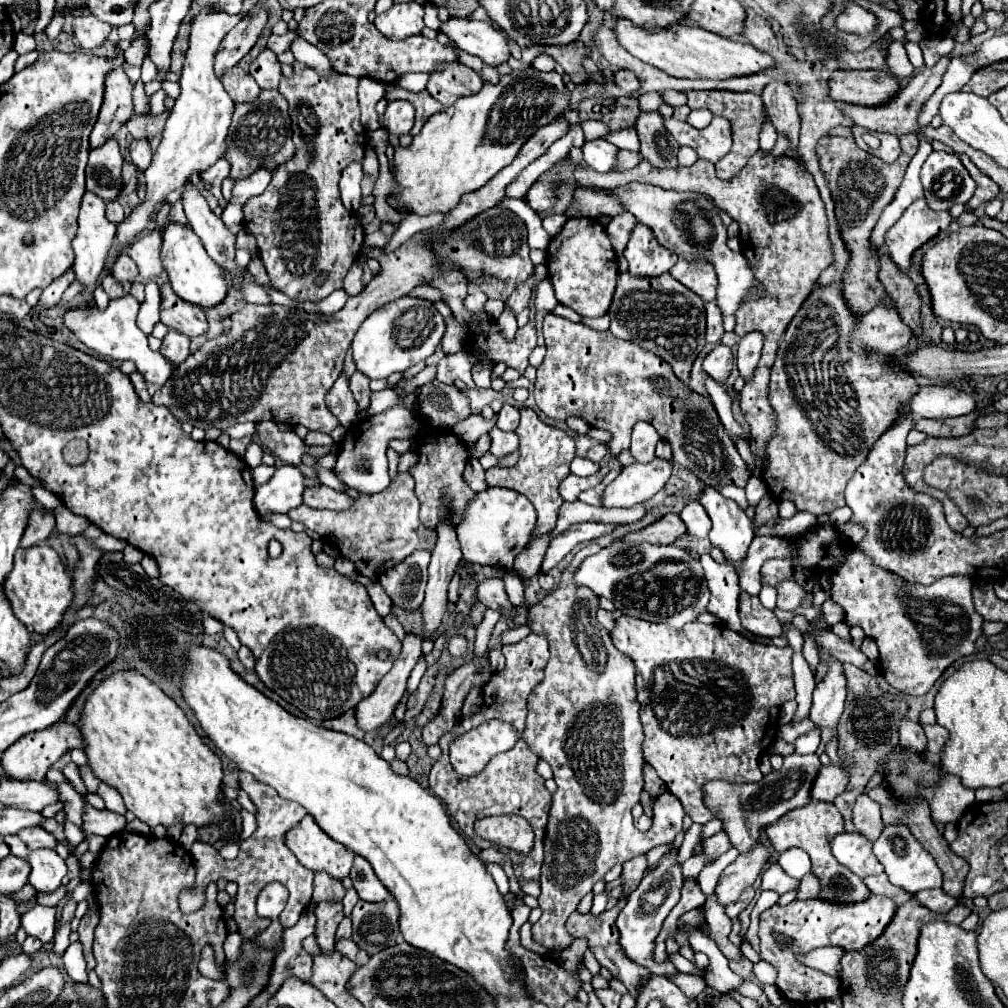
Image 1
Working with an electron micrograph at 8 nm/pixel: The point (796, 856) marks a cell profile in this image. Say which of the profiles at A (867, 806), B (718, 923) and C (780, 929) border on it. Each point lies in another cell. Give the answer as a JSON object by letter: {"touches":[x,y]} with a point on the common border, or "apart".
{"A":"apart","B":"apart","C":"apart"}

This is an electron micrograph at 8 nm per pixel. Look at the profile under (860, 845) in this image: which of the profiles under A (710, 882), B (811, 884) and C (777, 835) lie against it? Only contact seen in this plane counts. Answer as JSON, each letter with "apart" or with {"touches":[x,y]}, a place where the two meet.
{"A":"apart","B":"apart","C":{"touches":[839,861]}}

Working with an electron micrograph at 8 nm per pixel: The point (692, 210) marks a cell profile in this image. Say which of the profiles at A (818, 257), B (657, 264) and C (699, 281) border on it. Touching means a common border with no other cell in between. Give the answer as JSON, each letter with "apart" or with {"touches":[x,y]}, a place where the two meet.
{"A":{"touches":[752,294]},"B":{"touches":[656,238]},"C":{"touches":[712,267]}}

